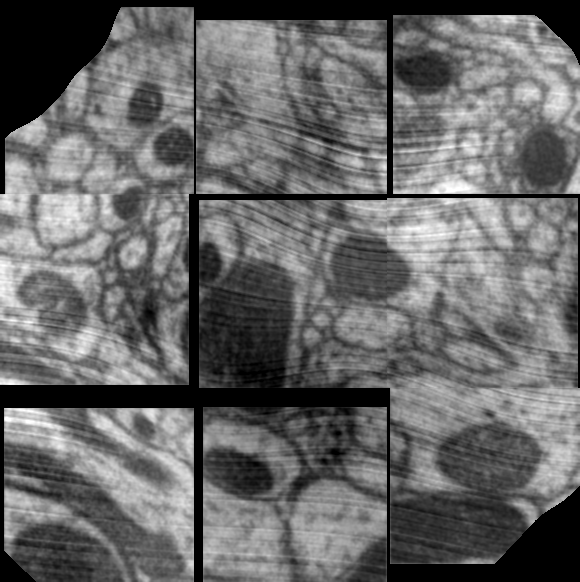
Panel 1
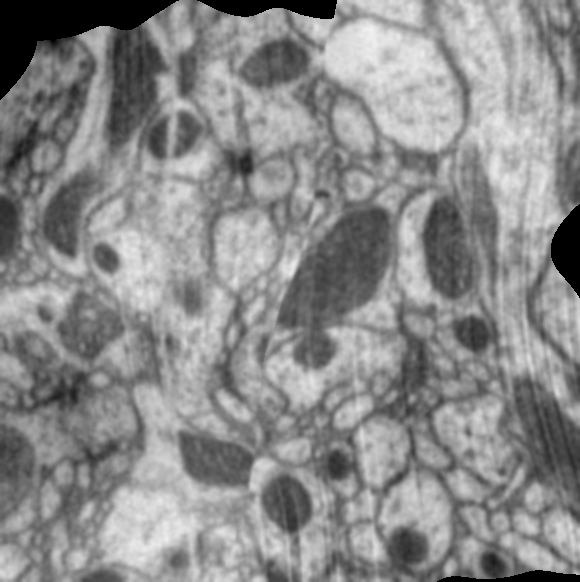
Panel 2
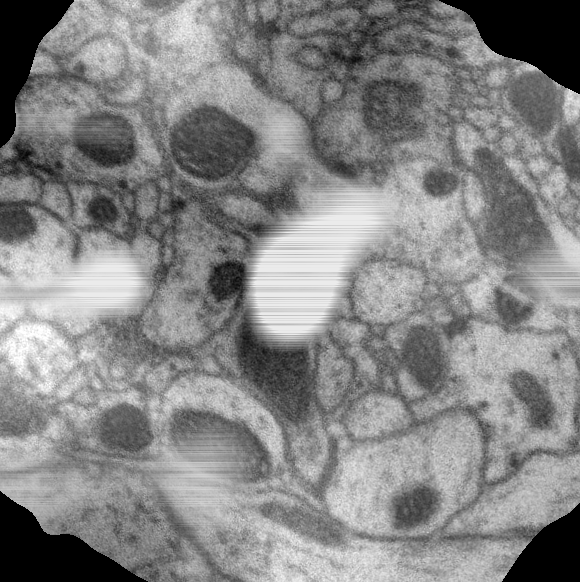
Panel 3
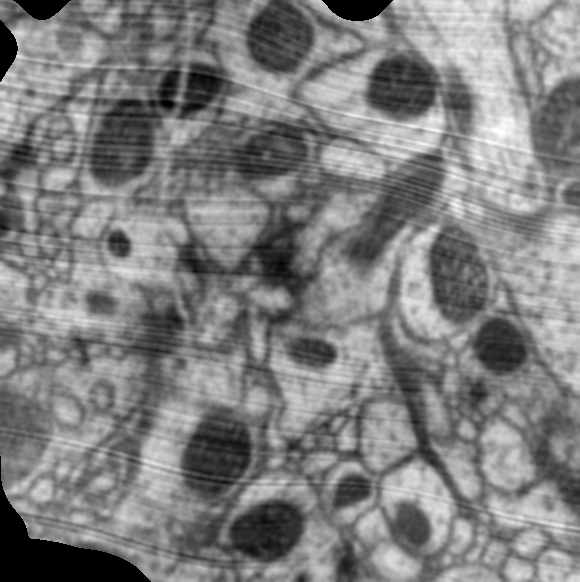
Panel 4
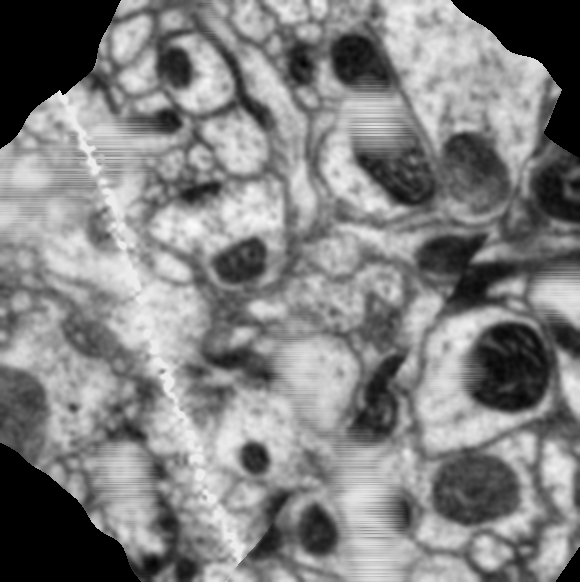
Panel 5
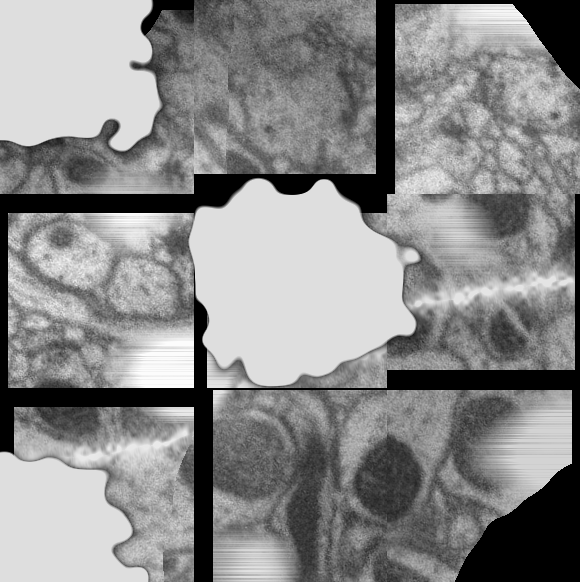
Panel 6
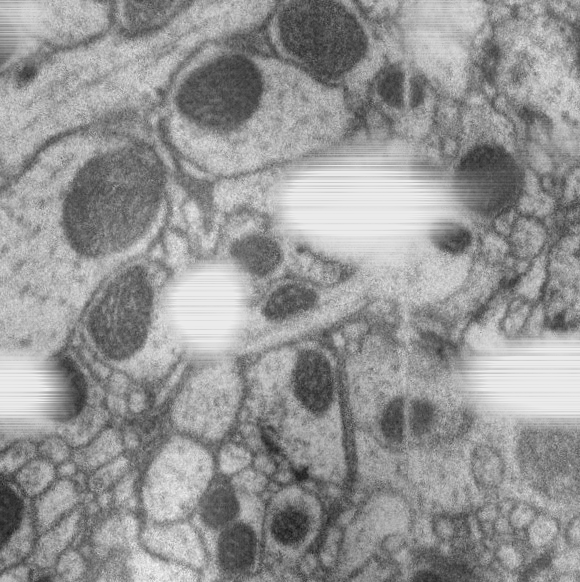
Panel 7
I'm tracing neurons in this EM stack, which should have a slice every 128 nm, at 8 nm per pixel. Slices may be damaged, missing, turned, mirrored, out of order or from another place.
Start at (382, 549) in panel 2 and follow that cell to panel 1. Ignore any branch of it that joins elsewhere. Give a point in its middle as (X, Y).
(67, 158)

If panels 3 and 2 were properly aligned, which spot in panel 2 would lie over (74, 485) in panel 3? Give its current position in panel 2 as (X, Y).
(563, 349)

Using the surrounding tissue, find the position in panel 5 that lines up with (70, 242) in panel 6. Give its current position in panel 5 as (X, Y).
(191, 83)

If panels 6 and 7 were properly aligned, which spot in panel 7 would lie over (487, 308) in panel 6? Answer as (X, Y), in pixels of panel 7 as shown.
(393, 120)

